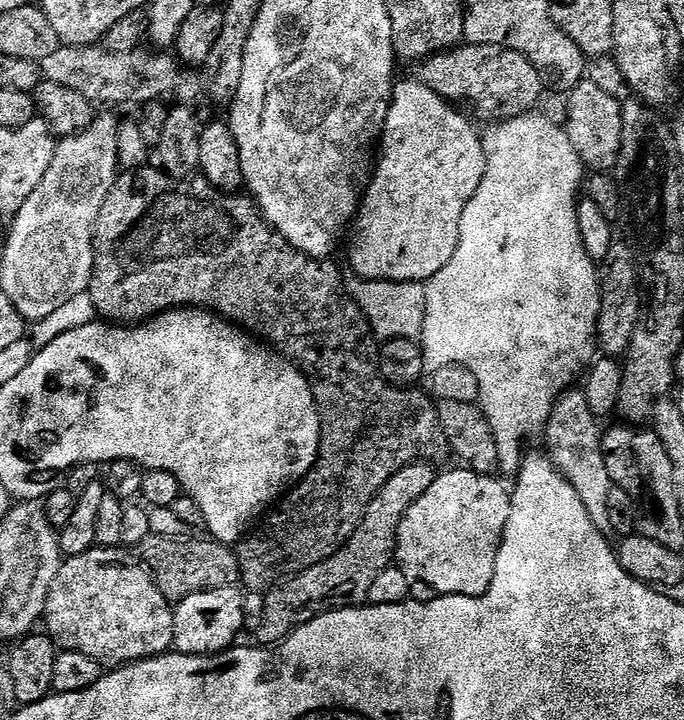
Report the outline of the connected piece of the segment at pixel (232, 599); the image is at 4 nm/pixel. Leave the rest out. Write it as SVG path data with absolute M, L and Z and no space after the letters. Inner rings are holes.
M239 587L206 590L190 594L174 608L174 648L182 656L215 656L237 643L236 635L244 628L244 596Z

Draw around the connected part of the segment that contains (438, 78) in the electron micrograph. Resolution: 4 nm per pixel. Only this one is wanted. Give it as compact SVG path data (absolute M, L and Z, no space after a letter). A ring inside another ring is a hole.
M461 43L459 46L449 48L446 52L438 52L429 56L419 65L418 79L430 90L434 90L443 100L453 106L469 104L476 111L475 119L488 120L487 122L509 120L515 116L525 115L529 110L537 107L540 100L540 88L542 89L542 77L527 58L521 52L513 52L510 48L504 48L500 44L469 44Z

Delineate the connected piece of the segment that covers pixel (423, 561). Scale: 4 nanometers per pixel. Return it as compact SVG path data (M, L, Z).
M459 467L453 472L441 471L434 486L430 486L430 490L406 510L398 526L394 564L408 580L433 588L436 596L484 596L494 582L496 559L504 540L504 527L510 518L512 498L509 489L504 489L495 480L495 475Z

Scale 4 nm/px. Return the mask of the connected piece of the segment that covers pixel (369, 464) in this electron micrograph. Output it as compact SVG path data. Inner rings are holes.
M156 166L121 171L117 175L114 186L106 194L106 200L96 219L96 229L92 235L92 249L94 250L94 268L92 280L88 283L87 293L94 302L97 313L105 321L143 322L168 311L169 308L187 308L189 306L207 308L215 312L217 316L231 320L233 324L249 333L259 334L263 337L275 351L291 360L304 373L309 386L312 388L312 397L320 415L320 453L312 471L263 517L259 527L249 531L244 539L239 541L235 553L240 567L240 584L249 593L251 593L250 591L260 592L259 594L267 593L269 588L275 588L281 580L310 570L310 566L318 566L318 562L326 562L326 558L333 556L354 534L354 530L360 525L366 514L368 504L376 497L378 490L382 490L382 486L386 486L386 482L390 482L390 478L394 474L398 474L398 470L417 462L435 461L436 452L445 451L446 441L444 431L440 428L440 413L427 391L417 390L415 387L395 388L393 384L388 384L380 376L378 341L372 335L372 328L368 325L368 319L364 317L363 310L352 299L349 289L346 287L346 280L344 284L339 270L332 265L333 261L331 259L315 260L313 256L299 252L293 244L287 244L284 240L279 239L272 225L264 219L260 208L251 195L217 192L216 187L206 179L177 178L168 175L167 172Z

